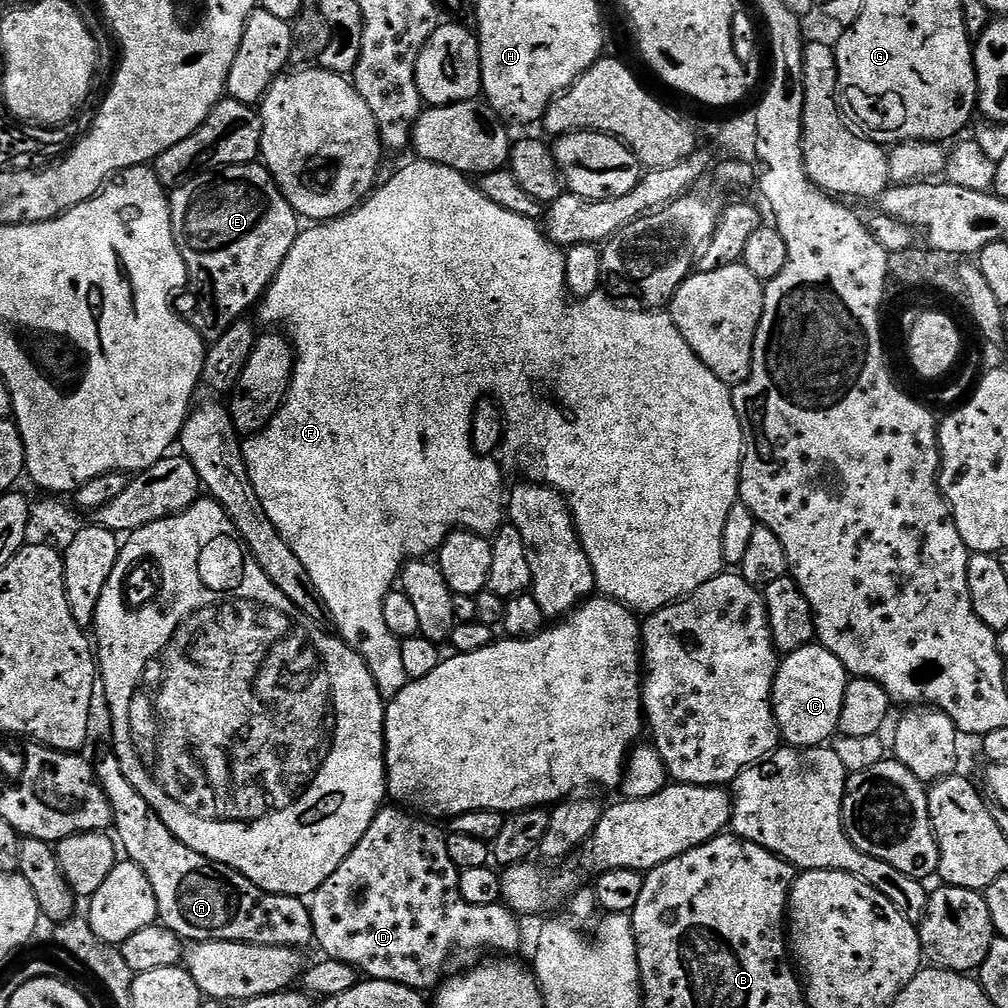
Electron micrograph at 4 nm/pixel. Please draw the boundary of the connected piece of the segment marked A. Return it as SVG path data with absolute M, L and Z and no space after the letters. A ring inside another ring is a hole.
M115 754L95 761L96 780L112 807L115 839L129 861L137 864L154 886L158 920L181 941L244 940L248 944L277 944L304 950L313 943L312 913L299 896L264 892L233 868L221 870L202 854L187 848L158 818L156 811L130 786Z

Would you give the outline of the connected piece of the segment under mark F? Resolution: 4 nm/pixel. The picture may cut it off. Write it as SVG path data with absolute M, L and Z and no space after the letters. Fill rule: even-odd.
M413 159L413 164L408 164L405 168L400 168L388 181L381 183L373 191L372 195L360 205L354 212L348 212L340 216L337 220L327 222L316 222L311 226L305 227L297 236L294 246L290 246L290 254L282 262L278 274L272 279L267 292L264 293L259 305L258 313L268 324L277 324L277 329L282 330L283 335L287 336L294 353L294 367L292 369L292 381L288 387L288 393L284 396L284 404L280 407L268 425L262 431L249 435L243 441L242 449L244 452L245 466L248 471L250 482L253 483L254 494L258 494L258 502L262 502L262 510L266 510L266 518L274 522L278 534L294 550L298 562L306 566L306 574L310 574L312 584L318 590L322 602L328 607L328 615L331 623L336 623L335 631L345 644L349 644L364 662L374 682L378 686L380 695L385 698L397 696L404 687L409 684L406 670L402 667L402 650L400 649L400 640L394 634L390 634L390 629L386 627L386 621L382 619L382 602L386 594L393 591L397 583L401 568L409 560L423 559L430 556L430 552L439 551L444 544L445 538L453 530L464 529L468 532L478 533L480 535L495 535L497 529L504 522L504 499L506 496L506 486L502 484L502 472L496 464L493 457L484 457L478 455L470 442L470 422L472 421L472 412L476 408L477 402L481 398L494 397L505 423L504 438L502 441L505 449L509 448L516 456L525 456L528 460L537 460L540 463L539 479L545 485L555 489L568 501L568 509L572 511L572 520L576 523L576 533L580 536L582 546L590 558L590 566L594 570L596 579L596 588L601 597L609 600L617 600L618 603L626 608L632 609L633 613L651 614L664 608L667 604L674 604L678 600L691 596L698 586L710 582L710 578L720 575L725 567L722 558L722 526L726 526L726 514L738 503L740 494L740 460L744 456L744 431L740 425L738 414L732 405L729 385L720 381L715 374L706 367L703 362L690 350L690 346L682 338L682 334L674 326L671 315L664 310L629 310L627 307L618 306L617 301L609 298L603 291L596 292L593 296L587 296L581 300L570 298L568 287L565 284L565 266L564 252L552 244L548 237L544 235L541 225L535 219L528 219L509 212L487 200L482 196L480 189L474 186L473 181L467 175L450 166L435 164L429 160Z

